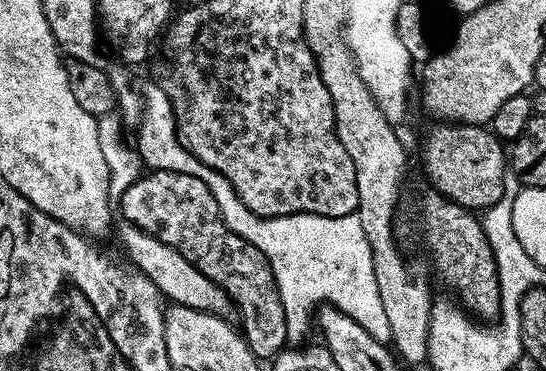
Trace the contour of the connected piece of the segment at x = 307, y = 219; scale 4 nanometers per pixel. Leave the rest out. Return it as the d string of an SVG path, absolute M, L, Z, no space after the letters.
M154 82L144 88L142 120L136 129L136 135L138 135L136 147L143 165L156 172L192 174L196 178L200 178L200 182L204 182L204 186L208 186L208 190L212 190L212 198L216 198L216 206L220 210L222 221L236 234L240 234L240 238L244 238L252 246L256 246L256 250L260 250L264 254L264 258L272 270L280 294L280 302L284 302L287 341L305 341L306 331L312 328L312 313L319 306L329 306L339 308L344 315L350 316L360 326L364 326L372 338L389 345L388 318L384 314L383 304L380 303L380 290L376 287L376 270L372 266L372 246L368 246L368 237L364 234L364 226L360 226L358 215L321 216L307 212L297 212L287 216L252 214L252 210L248 210L248 206L244 206L244 202L238 197L236 190L228 182L228 178L224 178L216 170L201 164L187 150L186 145L178 139L178 125L174 122L174 106L174 101L170 99L170 95L167 94L161 83Z

